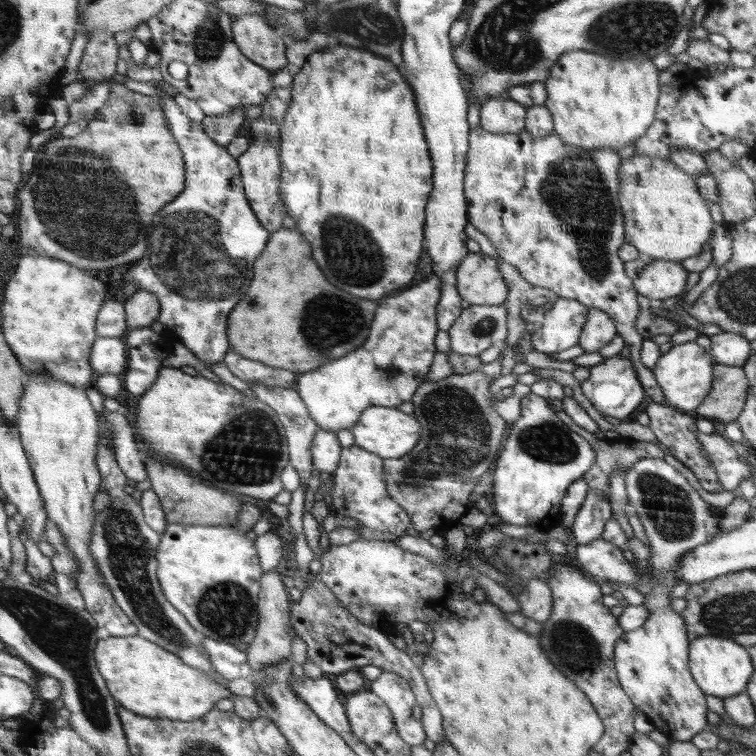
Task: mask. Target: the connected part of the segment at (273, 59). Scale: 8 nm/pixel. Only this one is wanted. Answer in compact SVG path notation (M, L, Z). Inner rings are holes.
M252 12L237 16L233 22L233 31L234 40L246 58L271 71L284 69L286 48L282 42L282 35L276 32L260 14Z

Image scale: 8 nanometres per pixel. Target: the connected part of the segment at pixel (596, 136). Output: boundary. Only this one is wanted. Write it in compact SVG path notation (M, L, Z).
M568 51L557 60L549 78L543 83L547 94L543 106L552 115L554 134L562 141L586 151L610 148L618 153L620 149L641 139L656 119L656 100L660 98L661 88L658 70L651 60L614 60L596 52Z

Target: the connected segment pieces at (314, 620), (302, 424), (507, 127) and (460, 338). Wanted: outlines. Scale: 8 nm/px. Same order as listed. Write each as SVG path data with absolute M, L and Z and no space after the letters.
M310 572L310 586L303 584L306 588L301 594L302 598L298 602L291 604L291 624L297 635L307 644L307 659L312 664L316 664L324 674L329 677L352 670L352 667L365 667L367 665L376 666L382 671L398 673L407 680L412 692L415 694L417 704L422 709L422 725L425 736L435 744L445 740L442 728L442 715L429 693L427 682L422 676L420 669L415 666L411 656L396 648L388 639L388 634L381 630L366 625L363 621L358 621L338 600L336 596L326 588L326 584L317 575Z
M252 382L250 388L257 398L264 402L281 421L285 429L285 438L289 444L289 464L298 471L301 482L308 484L313 469L311 446L318 426L310 418L304 401L293 389L280 389L278 387L270 389L264 385L258 385L258 382Z
M491 98L480 108L479 127L490 134L514 134L525 130L528 113L518 101Z
M470 305L447 331L453 353L479 355L507 338L507 306Z

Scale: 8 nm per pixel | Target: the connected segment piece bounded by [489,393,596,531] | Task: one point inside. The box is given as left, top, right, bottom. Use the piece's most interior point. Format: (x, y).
(542, 456)

